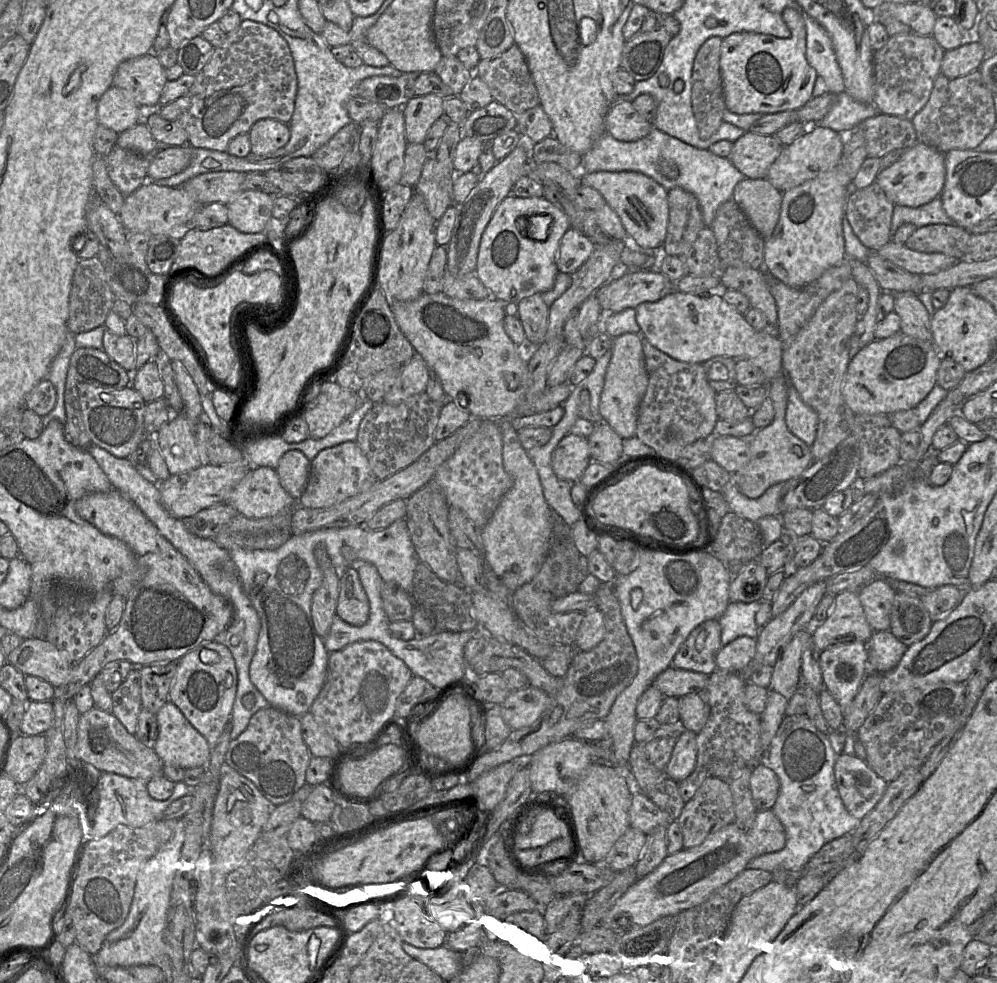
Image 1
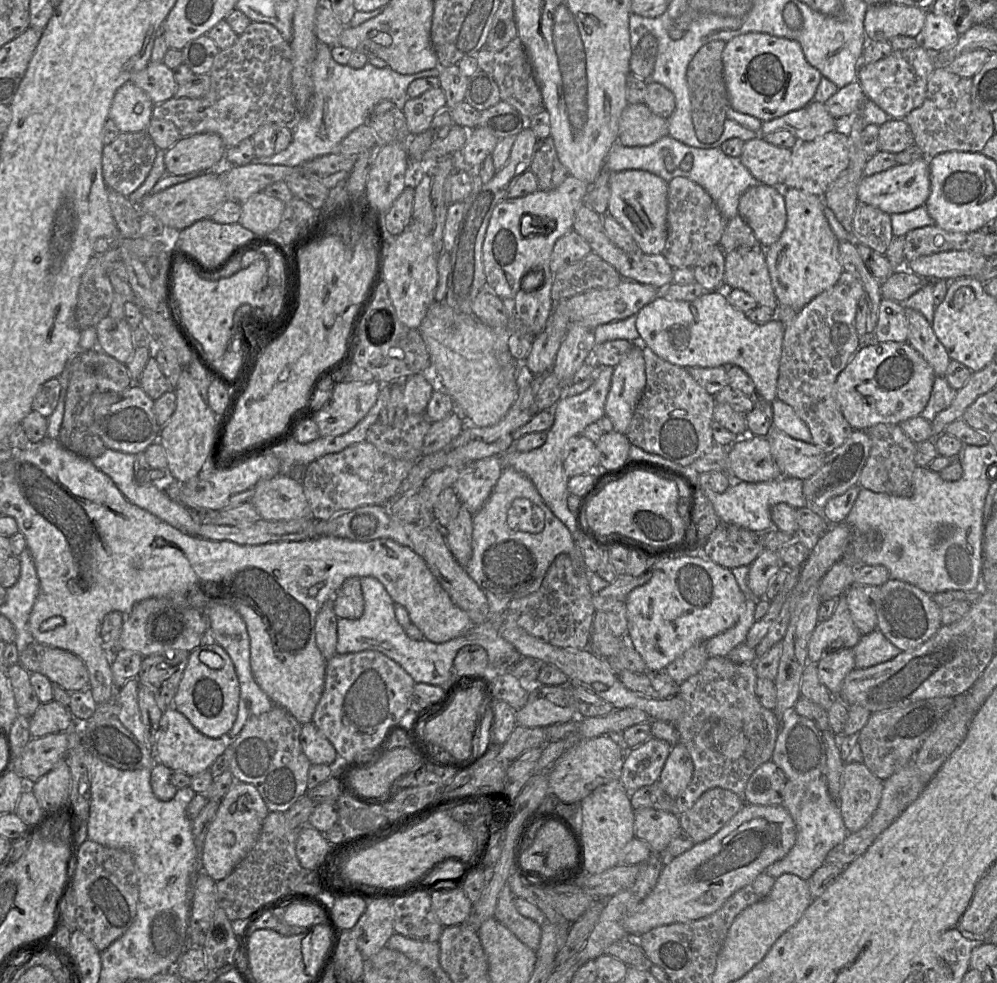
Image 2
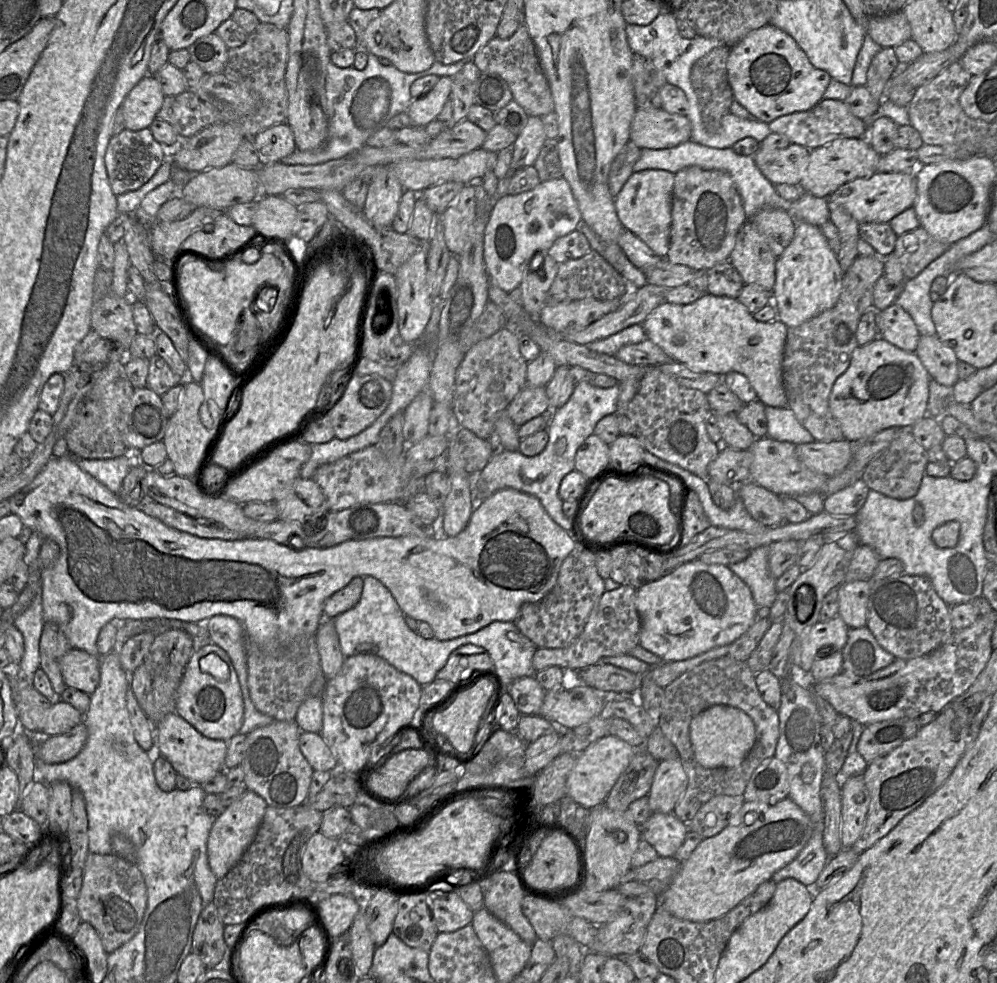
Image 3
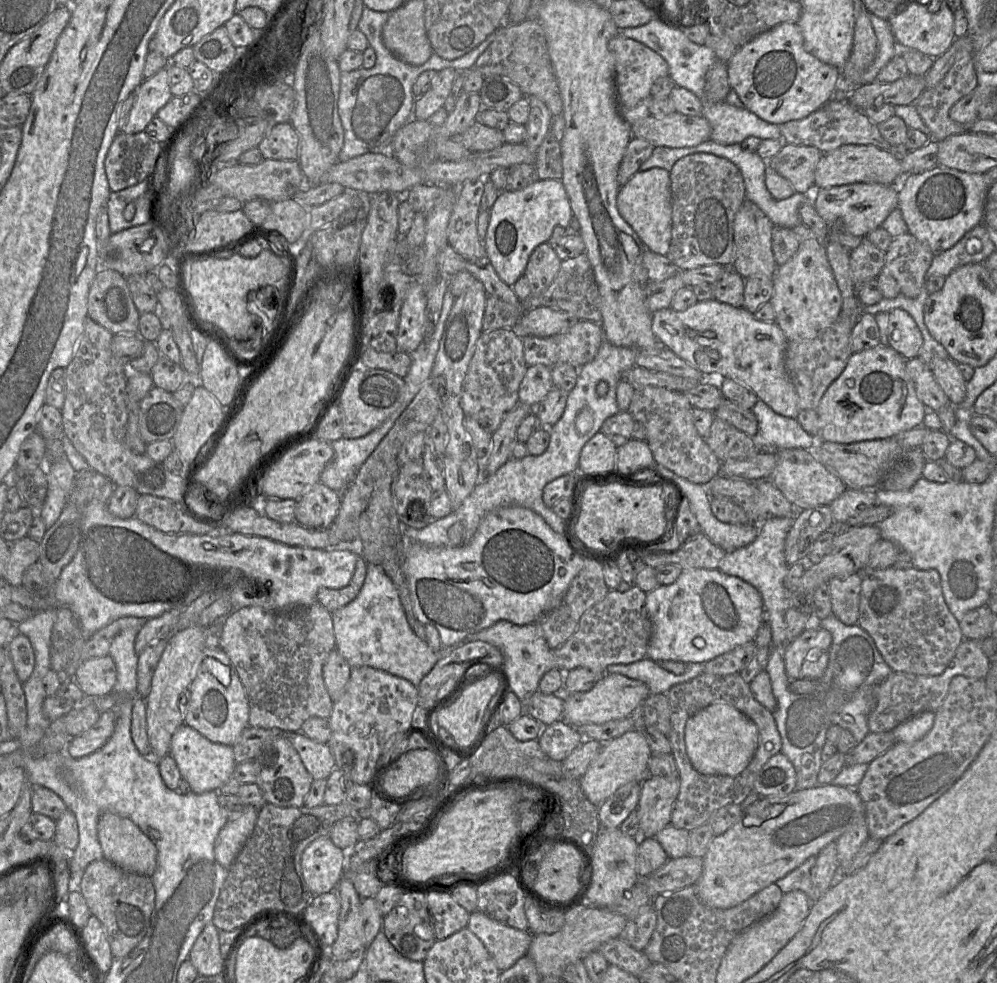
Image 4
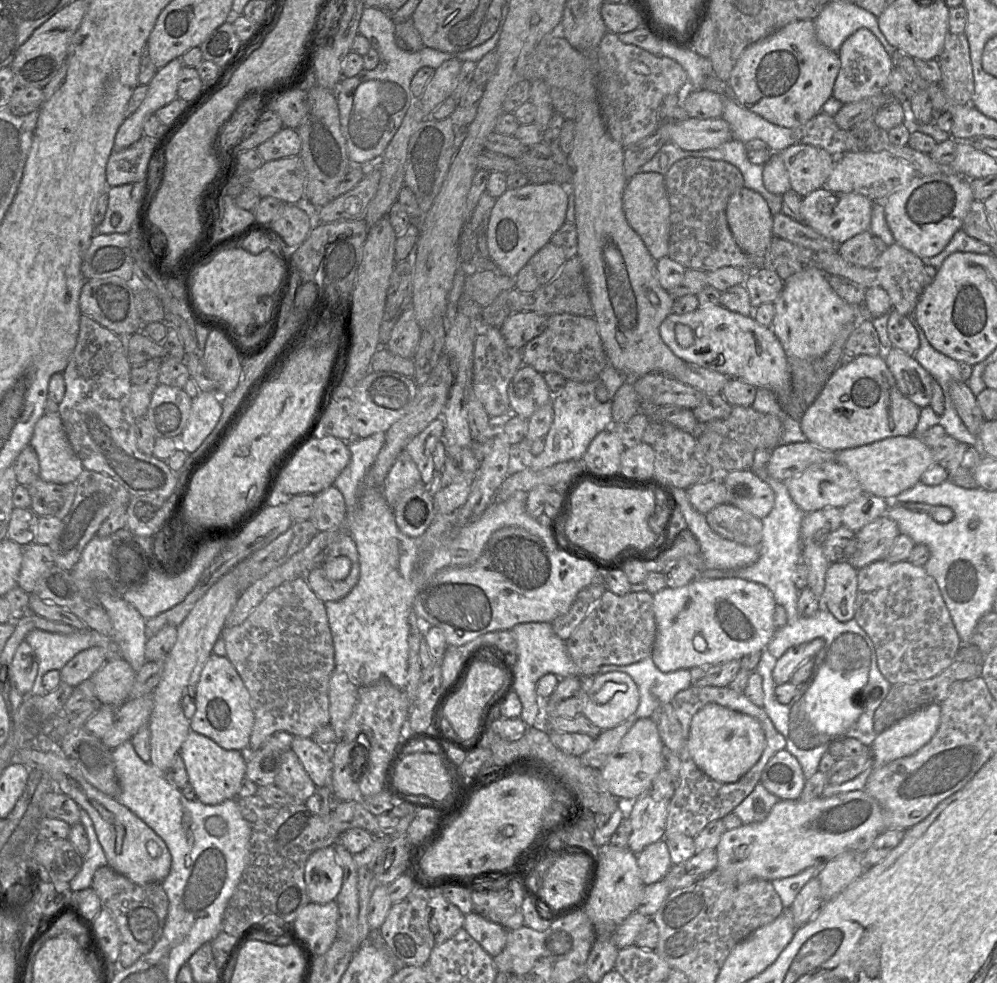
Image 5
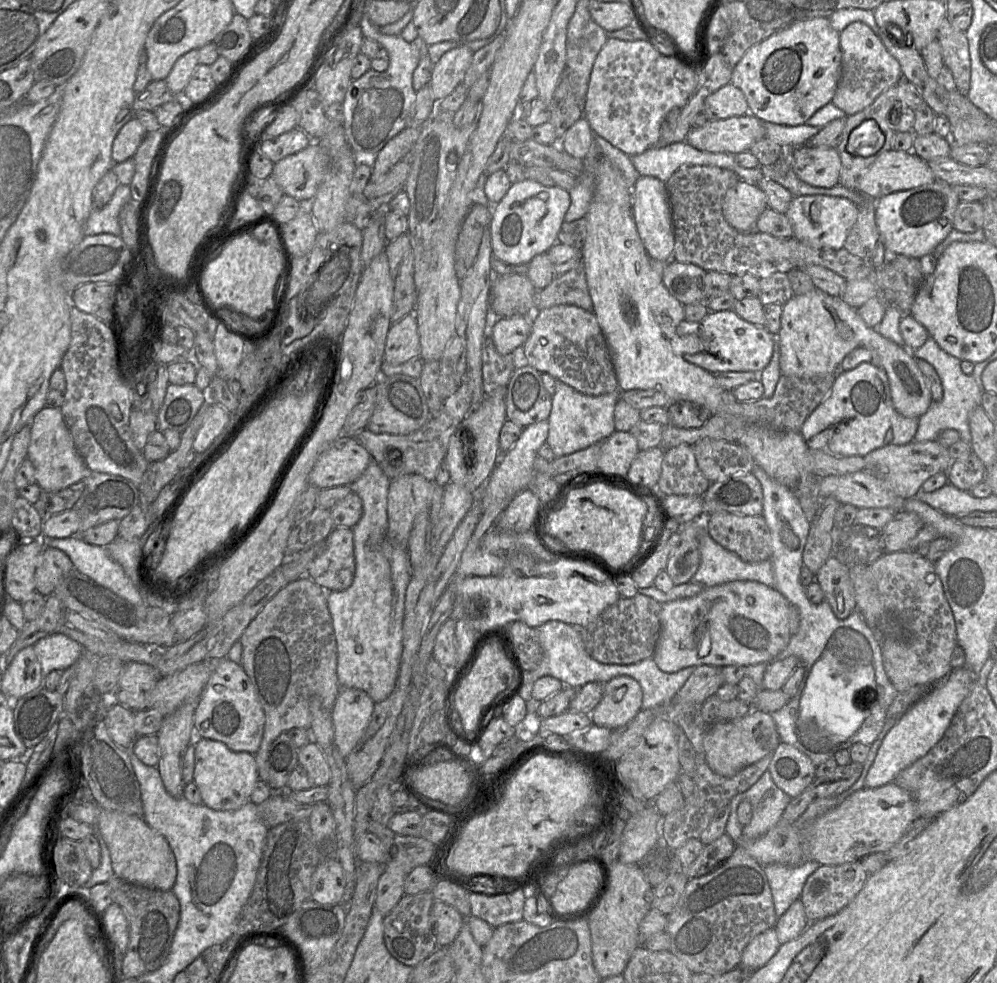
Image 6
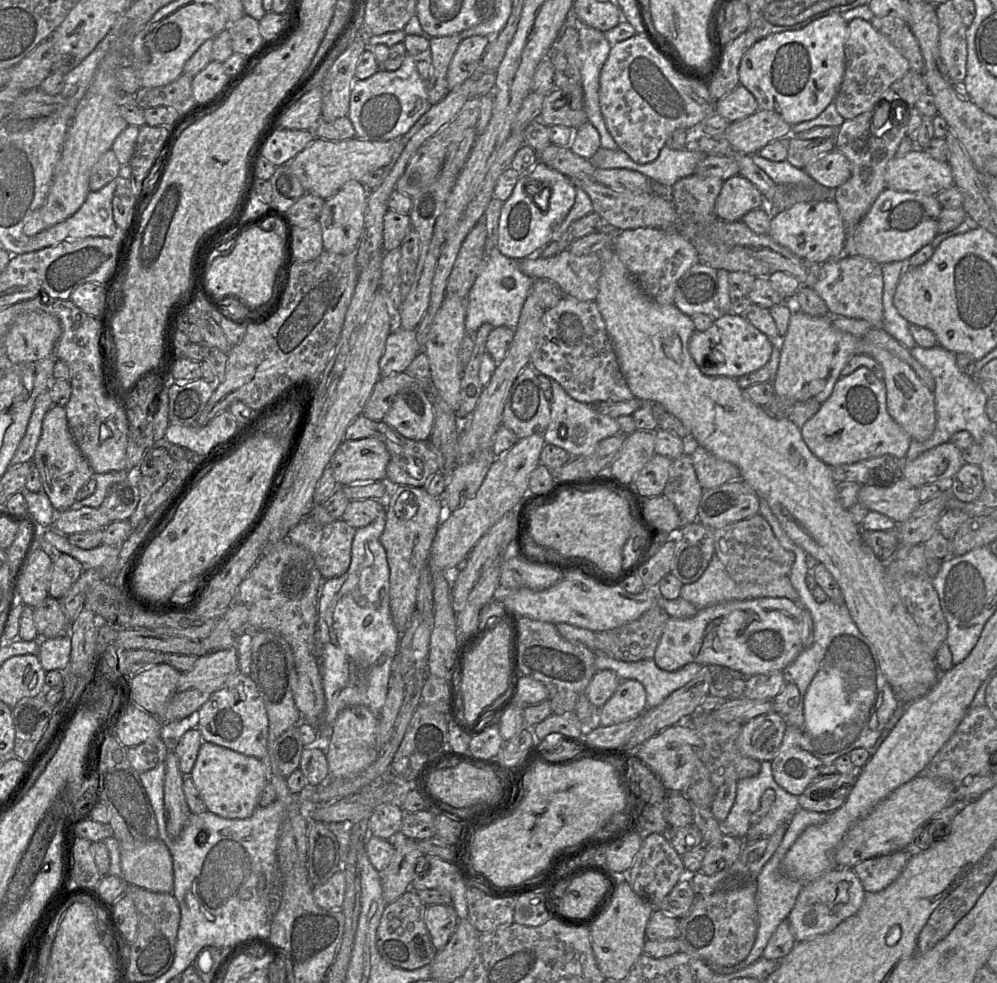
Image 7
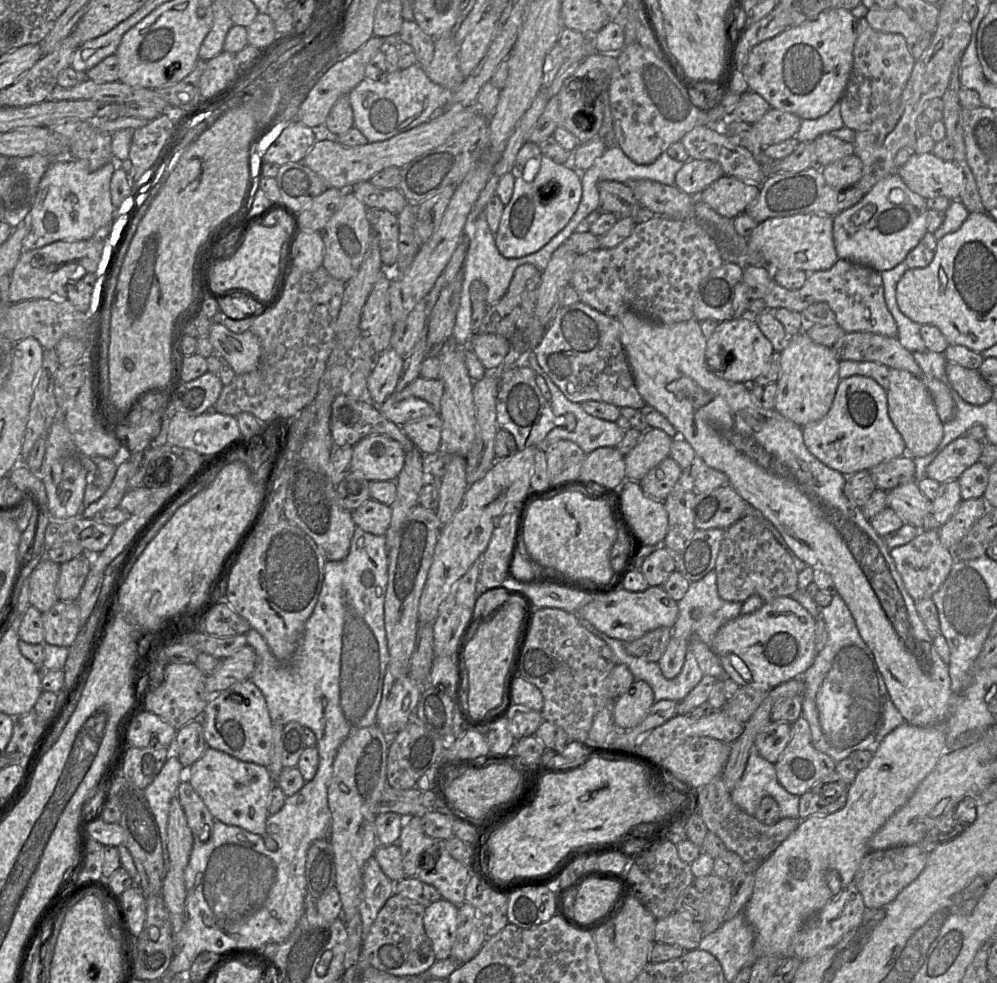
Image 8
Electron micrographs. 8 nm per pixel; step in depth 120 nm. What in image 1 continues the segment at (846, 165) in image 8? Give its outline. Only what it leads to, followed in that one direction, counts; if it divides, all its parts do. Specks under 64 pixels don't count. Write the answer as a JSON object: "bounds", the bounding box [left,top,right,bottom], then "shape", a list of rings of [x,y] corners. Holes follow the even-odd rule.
{"bounds":[727,131,783,179],"shape":[[[750,131],[739,137],[727,157],[750,179],[766,178],[770,166],[778,158],[783,145],[775,135],[761,135]]]}

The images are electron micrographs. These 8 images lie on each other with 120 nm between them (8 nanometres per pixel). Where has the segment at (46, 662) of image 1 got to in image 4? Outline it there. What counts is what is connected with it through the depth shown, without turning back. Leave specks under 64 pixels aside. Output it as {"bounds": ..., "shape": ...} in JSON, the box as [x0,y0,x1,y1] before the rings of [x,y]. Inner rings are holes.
{"bounds":[74,656,117,696],"shape":[[[107,656],[83,660],[77,668],[74,680],[85,696],[105,696],[114,691],[117,680],[116,665]]]}

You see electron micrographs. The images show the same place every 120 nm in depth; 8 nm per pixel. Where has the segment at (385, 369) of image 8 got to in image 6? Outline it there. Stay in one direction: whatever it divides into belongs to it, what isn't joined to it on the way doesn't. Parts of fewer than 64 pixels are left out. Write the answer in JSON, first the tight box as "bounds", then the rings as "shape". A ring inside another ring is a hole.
{"bounds":[384,313,420,365],"shape":[[[410,313],[388,330],[384,361],[398,365],[420,357],[420,341],[414,313]]]}

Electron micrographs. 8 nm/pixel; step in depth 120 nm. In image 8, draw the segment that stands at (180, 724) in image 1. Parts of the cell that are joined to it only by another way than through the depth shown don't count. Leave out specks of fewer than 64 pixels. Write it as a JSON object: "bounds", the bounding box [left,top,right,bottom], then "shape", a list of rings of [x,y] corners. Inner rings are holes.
{"bounds":[183,747,275,834],"shape":[[[207,747],[203,755],[189,767],[183,780],[190,782],[215,820],[254,834],[264,833],[269,816],[270,792],[275,784],[267,767],[241,761]]]}

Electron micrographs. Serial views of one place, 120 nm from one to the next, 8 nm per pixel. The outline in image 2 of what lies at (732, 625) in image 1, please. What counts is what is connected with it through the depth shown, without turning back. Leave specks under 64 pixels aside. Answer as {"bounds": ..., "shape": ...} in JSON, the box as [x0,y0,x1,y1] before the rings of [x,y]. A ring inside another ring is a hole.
{"bounds":[705,599,756,657],"shape":[[[746,599],[744,612],[735,625],[705,641],[705,650],[709,657],[726,657],[733,648],[745,642],[747,633],[755,622],[755,609],[756,603],[752,599]]]}

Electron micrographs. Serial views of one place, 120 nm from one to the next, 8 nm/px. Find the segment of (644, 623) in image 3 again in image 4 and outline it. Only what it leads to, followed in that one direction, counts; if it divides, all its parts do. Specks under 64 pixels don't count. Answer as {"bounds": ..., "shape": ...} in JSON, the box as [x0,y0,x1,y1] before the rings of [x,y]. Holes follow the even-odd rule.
{"bounds":[645,569,764,663],"shape":[[[683,569],[674,583],[646,593],[645,604],[652,624],[646,657],[654,662],[706,663],[754,640],[764,623],[759,591],[718,569]]]}

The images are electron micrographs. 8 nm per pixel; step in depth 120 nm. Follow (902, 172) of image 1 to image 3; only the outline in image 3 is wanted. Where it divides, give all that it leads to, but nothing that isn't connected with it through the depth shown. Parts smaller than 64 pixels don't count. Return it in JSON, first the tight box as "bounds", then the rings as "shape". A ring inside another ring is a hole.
{"bounds":[828,173,917,224],"shape":[[[875,173],[870,178],[857,178],[841,186],[828,197],[829,203],[843,207],[859,224],[888,223],[904,210],[913,207],[917,196],[917,179],[915,173]]]}

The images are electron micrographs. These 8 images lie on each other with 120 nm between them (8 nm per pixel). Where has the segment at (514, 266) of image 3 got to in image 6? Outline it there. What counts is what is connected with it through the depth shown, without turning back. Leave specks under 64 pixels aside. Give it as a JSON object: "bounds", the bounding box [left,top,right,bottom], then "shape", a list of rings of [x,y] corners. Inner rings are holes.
{"bounds":[489,178,570,265],"shape":[[[525,178],[512,184],[506,195],[497,203],[489,224],[493,256],[511,265],[528,264],[535,256],[547,252],[557,243],[557,236],[570,206],[569,191],[553,186],[545,186]]]}

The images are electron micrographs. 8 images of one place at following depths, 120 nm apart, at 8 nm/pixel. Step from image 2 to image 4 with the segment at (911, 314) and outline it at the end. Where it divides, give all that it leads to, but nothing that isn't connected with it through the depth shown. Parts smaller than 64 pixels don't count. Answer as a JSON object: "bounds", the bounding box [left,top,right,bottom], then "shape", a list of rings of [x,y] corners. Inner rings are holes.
{"bounds":[929,358,967,406],"shape":[[[951,358],[934,359],[929,367],[950,403],[958,406],[967,393],[967,381],[961,374],[958,364]]]}

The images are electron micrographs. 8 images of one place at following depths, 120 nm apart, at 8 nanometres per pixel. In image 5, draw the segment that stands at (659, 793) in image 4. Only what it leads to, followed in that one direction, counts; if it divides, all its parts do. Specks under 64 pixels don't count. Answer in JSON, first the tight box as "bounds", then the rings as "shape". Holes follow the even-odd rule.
{"bounds":[627,793,669,854],"shape":[[[648,793],[627,805],[627,817],[632,826],[627,848],[638,854],[646,846],[664,839],[669,801],[655,800]]]}

